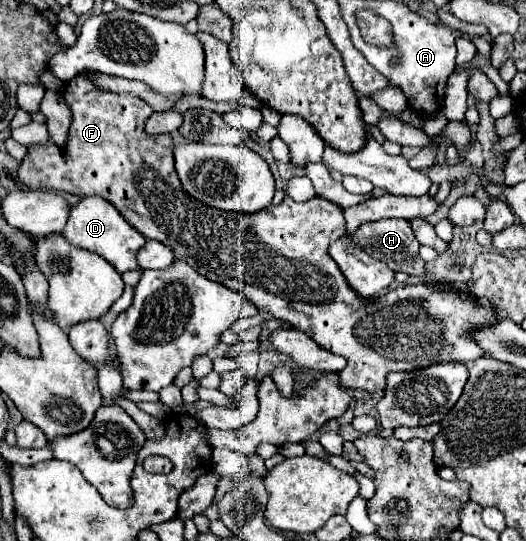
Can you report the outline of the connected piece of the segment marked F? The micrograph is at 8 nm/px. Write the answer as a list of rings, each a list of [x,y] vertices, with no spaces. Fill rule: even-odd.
[[[79,74],[67,82],[59,94],[71,110],[67,142],[61,148],[49,138],[43,144],[29,146],[29,154],[19,168],[21,182],[31,188],[99,196],[111,202],[145,238],[159,240],[171,248],[179,260],[187,260],[199,274],[239,292],[243,298],[255,302],[261,312],[269,312],[273,318],[303,330],[329,352],[345,356],[347,366],[339,372],[345,388],[359,388],[373,394],[385,390],[389,372],[411,372],[435,362],[471,362],[487,354],[473,338],[473,330],[495,326],[499,314],[491,302],[481,302],[467,290],[435,290],[427,284],[417,284],[391,290],[385,296],[385,304],[377,298],[359,300],[359,296],[347,288],[343,274],[339,274],[337,264],[327,254],[329,244],[345,234],[343,212],[333,202],[319,196],[307,202],[295,202],[291,196],[285,196],[279,206],[269,206],[255,214],[217,212],[183,192],[173,166],[171,136],[149,136],[145,132],[145,120],[153,114],[153,108],[139,100],[139,96],[101,90],[87,74]]]

